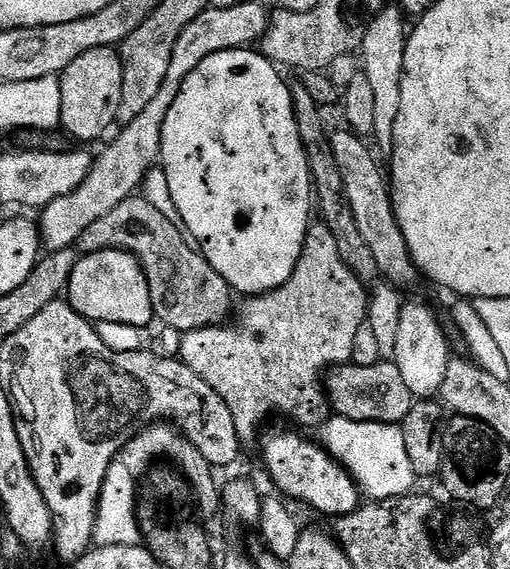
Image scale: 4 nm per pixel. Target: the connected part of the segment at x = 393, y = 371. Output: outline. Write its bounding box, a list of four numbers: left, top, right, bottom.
[326,361,414,425]

